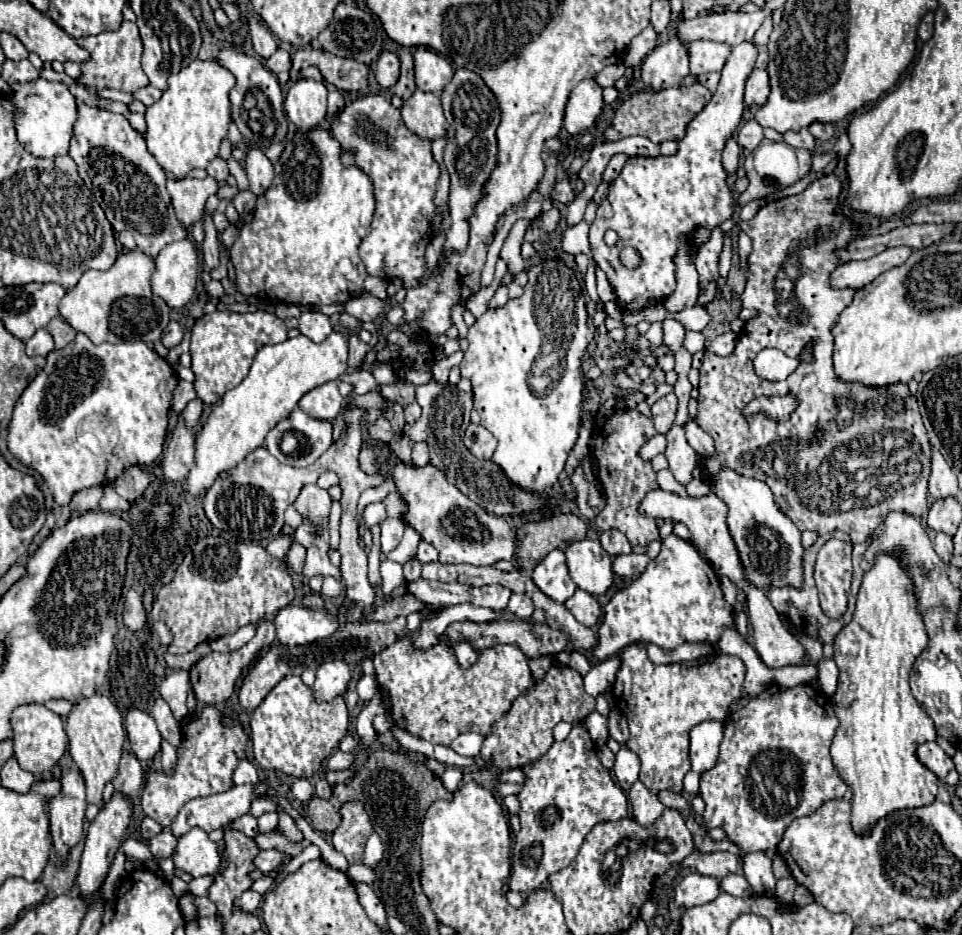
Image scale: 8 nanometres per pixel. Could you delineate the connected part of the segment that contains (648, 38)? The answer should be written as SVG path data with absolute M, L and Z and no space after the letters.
M649 25L645 27L627 47L627 53L623 57L623 65L625 67L637 67L643 63L643 59L647 57L647 53L657 45L659 35L655 33L655 29Z

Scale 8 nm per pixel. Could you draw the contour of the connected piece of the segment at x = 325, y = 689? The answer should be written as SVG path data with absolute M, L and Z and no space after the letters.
M329 661L317 669L313 693L317 701L331 701L333 697L345 693L349 681L351 681L349 665L345 661Z

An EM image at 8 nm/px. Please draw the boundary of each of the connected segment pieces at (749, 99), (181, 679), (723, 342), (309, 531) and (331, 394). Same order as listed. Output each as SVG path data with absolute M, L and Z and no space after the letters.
M753 69L753 73L747 79L745 85L745 103L749 107L761 107L767 103L767 97L771 93L769 75L765 69Z
M173 671L169 673L163 681L161 681L161 697L165 697L165 701L169 703L173 715L177 721L185 721L187 713L187 693L191 691L191 683L189 683L189 673L187 671Z
M727 331L723 335L719 335L717 339L711 341L711 345L707 347L709 353L715 353L719 357L727 357L731 351L733 351L733 345L737 343L737 333L733 331Z
M301 524L297 527L297 541L303 545L303 547L309 547L315 539L315 529L313 525Z
M327 381L315 389L311 389L309 393L305 393L299 399L299 407L305 409L305 413L309 413L311 417L321 417L321 419L335 419L341 411L343 405L343 397L337 389L335 381Z

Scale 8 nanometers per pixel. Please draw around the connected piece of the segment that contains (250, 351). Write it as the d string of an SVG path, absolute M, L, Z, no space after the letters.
M213 311L205 313L195 321L191 331L191 371L195 373L193 387L197 397L205 405L215 405L221 397L237 387L253 363L255 353L265 345L275 345L287 339L285 323L267 311L255 313L233 313L233 311Z

